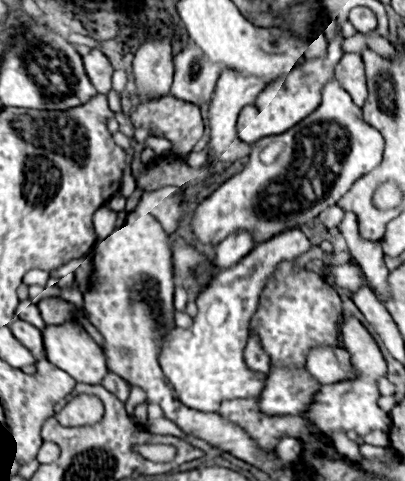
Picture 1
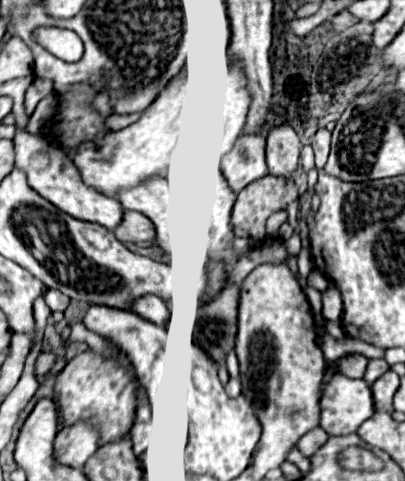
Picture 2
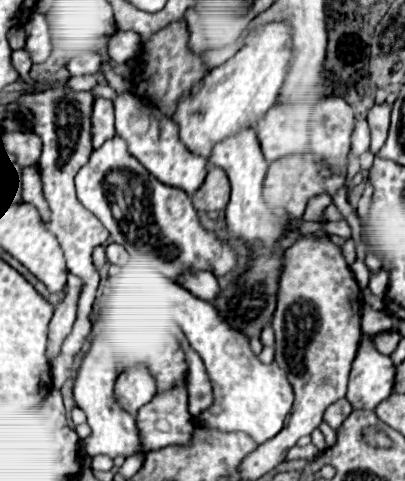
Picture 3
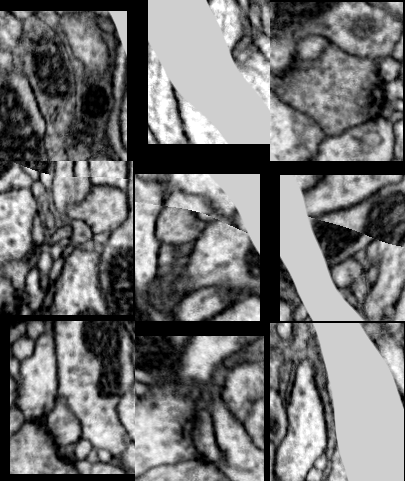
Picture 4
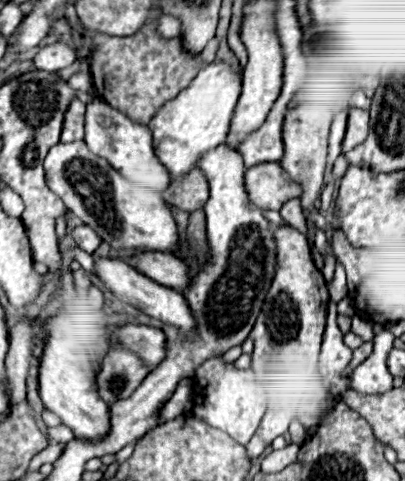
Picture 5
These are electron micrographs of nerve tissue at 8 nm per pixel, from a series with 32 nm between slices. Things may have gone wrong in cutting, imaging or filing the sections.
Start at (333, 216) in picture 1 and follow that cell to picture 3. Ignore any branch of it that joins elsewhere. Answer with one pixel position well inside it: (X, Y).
(117, 254)

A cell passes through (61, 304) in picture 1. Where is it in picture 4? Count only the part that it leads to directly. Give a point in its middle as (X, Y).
(22, 348)

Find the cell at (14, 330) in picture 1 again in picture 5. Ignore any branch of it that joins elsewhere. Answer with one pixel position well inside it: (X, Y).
(369, 377)

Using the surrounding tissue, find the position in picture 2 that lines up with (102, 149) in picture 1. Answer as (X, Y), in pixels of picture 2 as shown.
(327, 222)

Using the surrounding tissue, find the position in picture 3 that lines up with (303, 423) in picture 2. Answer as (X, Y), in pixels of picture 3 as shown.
(332, 394)

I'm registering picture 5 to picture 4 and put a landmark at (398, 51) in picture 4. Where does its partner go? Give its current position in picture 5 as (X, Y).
(78, 26)

